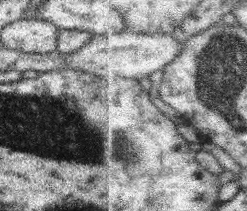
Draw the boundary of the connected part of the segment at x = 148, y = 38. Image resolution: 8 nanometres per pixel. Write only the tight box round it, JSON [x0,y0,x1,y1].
[65,30,185,80]

